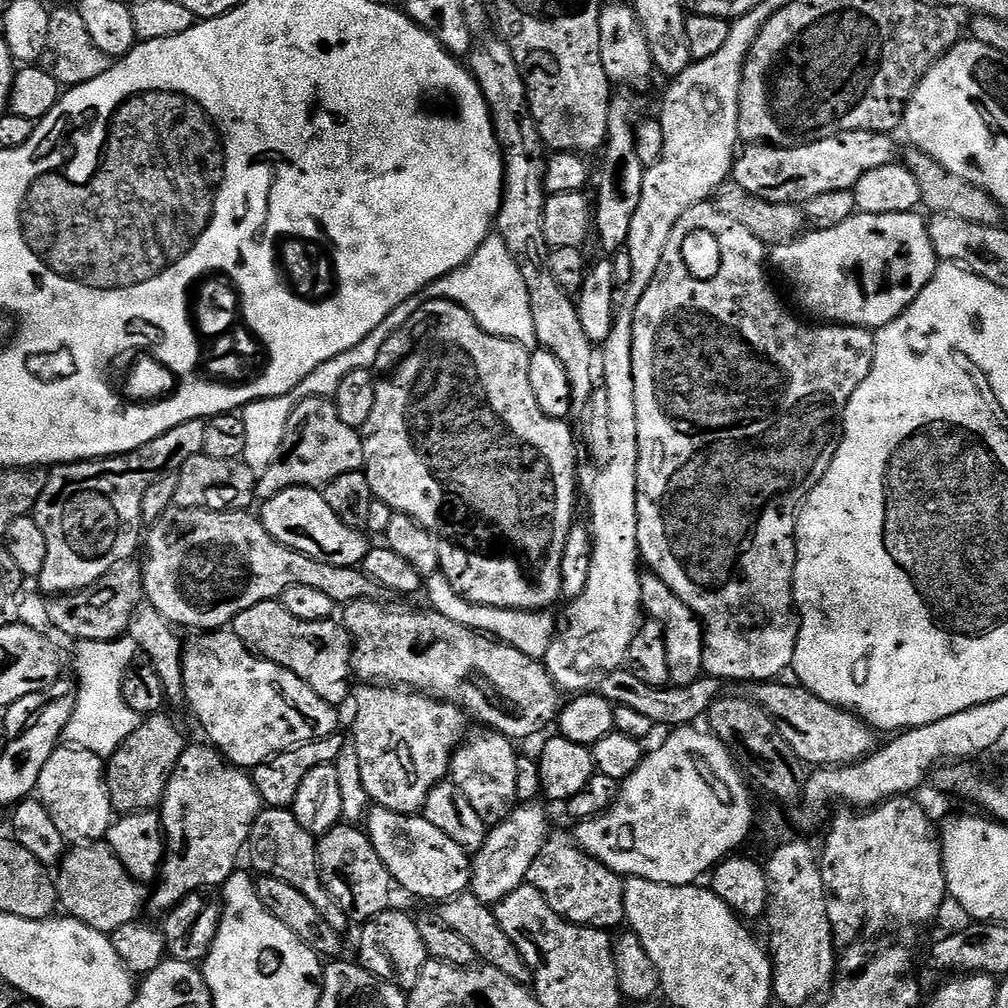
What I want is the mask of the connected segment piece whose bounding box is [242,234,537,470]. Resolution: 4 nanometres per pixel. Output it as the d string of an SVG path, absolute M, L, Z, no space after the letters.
M490 234L486 242L482 242L479 250L467 260L462 267L438 278L430 286L426 286L414 298L402 302L378 330L372 330L350 350L330 358L330 362L322 362L294 390L290 390L281 396L271 396L265 400L256 400L252 404L244 405L242 415L244 425L246 426L246 450L243 459L254 470L263 470L270 467L271 464L281 455L285 447L288 436L288 423L292 420L292 415L297 415L300 403L303 400L309 400L312 396L321 398L335 397L336 391L342 382L346 382L346 374L354 374L354 370L363 368L372 368L380 360L380 352L386 346L386 342L394 333L406 326L418 310L431 300L453 300L468 308L474 314L474 318L484 329L495 336L505 336L507 340L517 340L520 344L529 346L537 343L536 339L536 319L532 313L532 294L529 281L524 281L524 272L520 269L518 261L512 257L513 249L509 241L505 240L499 234Z

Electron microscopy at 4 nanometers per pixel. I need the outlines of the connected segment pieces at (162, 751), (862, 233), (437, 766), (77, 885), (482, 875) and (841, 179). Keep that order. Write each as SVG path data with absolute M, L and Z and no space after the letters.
M152 714L141 719L137 729L116 752L111 753L107 761L107 784L111 788L115 807L121 813L155 809L164 799L168 777L176 772L186 747L186 739L180 733L175 718L164 715Z
M857 211L856 215L846 218L846 222L838 222L838 226L830 226L829 228L817 227L816 232L811 230L805 231L794 240L788 241L786 244L775 245L774 260L780 263L780 268L786 275L792 279L792 284L796 287L796 292L800 295L800 300L813 312L813 317L823 318L825 321L834 324L853 324L856 328L870 328L879 330L885 328L890 322L894 322L909 306L914 302L914 298L918 298L918 294L922 294L922 290L930 282L930 278L938 267L938 253L934 243L933 233L928 233L928 224L920 217L919 211L915 212L862 212Z
M400 686L364 687L368 688L360 692L356 736L360 739L358 750L363 768L369 771L379 789L375 803L394 812L419 813L434 786L449 775L452 756L469 731L468 720L448 705L451 703L441 702L420 690L405 690Z
M80 842L77 848L69 847L62 860L64 866L64 880L68 883L66 888L66 900L72 903L71 915L77 920L82 920L86 924L101 929L109 934L115 933L116 929L126 926L126 922L134 922L141 919L140 912L150 900L150 892L139 879L131 876L124 868L124 863L115 849L106 842Z
M524 802L512 809L507 818L489 831L484 844L474 856L474 876L480 880L478 895L480 900L489 906L495 906L518 886L522 886L530 874L530 866L534 866L534 858L542 850L550 835L548 828L548 812L540 802Z
M850 130L791 146L752 142L745 152L743 149L735 157L734 180L745 188L745 193L766 200L800 204L818 198L818 194L855 189L862 174L870 174L870 170L878 170L878 166L893 163L897 156L892 139L886 132Z

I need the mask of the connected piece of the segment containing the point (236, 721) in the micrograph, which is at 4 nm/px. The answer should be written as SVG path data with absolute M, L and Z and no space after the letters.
M208 630L197 636L200 637L192 645L188 644L183 653L184 687L187 695L193 696L192 704L197 714L206 723L212 724L212 736L217 740L215 743L221 749L229 748L241 765L259 766L279 752L288 752L299 744L309 744L311 740L325 740L339 729L336 728L340 724L340 716L336 713L339 711L333 705L289 668L256 655L235 632Z

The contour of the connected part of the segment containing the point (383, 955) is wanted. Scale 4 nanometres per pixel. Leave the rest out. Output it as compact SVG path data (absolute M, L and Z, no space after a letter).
M389 910L367 921L363 928L364 933L360 936L359 963L370 969L375 976L390 980L405 990L411 990L430 959L418 920L404 912Z

